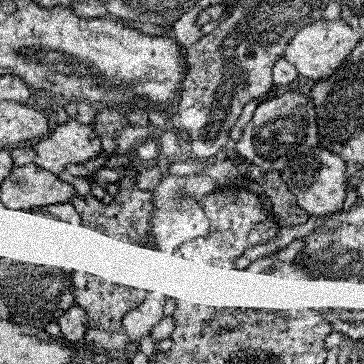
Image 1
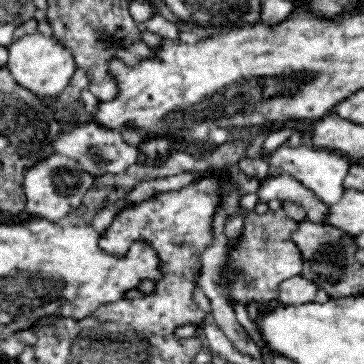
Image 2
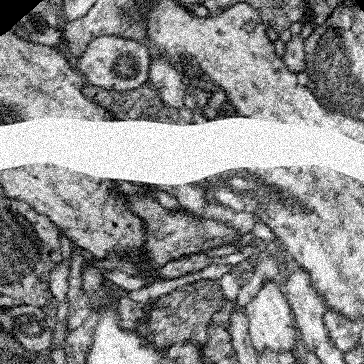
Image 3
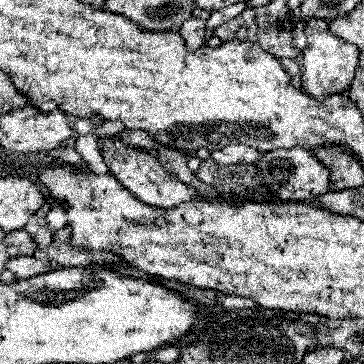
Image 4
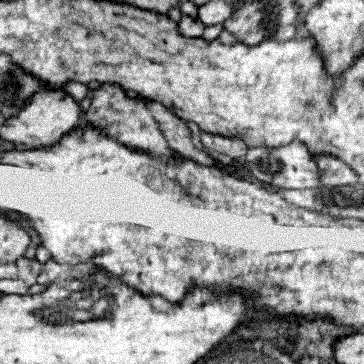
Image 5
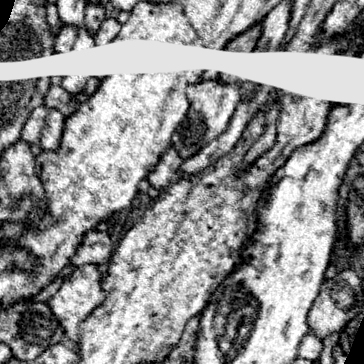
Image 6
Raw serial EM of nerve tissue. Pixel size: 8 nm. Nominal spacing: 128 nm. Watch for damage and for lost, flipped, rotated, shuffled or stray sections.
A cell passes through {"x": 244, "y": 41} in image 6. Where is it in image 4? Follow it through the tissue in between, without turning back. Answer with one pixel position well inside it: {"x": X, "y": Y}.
{"x": 347, "y": 173}

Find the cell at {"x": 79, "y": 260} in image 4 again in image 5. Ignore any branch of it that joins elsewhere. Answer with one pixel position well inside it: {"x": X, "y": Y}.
{"x": 54, "y": 272}

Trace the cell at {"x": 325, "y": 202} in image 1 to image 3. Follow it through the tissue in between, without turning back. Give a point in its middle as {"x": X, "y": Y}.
{"x": 114, "y": 64}

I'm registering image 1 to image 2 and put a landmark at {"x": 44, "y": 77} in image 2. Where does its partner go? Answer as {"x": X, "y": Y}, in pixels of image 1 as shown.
{"x": 322, "y": 61}

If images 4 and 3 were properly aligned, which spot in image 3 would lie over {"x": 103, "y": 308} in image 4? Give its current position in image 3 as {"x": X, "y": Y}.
{"x": 126, "y": 346}

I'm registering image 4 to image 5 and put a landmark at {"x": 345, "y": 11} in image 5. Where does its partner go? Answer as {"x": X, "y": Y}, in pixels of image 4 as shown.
{"x": 339, "y": 52}

